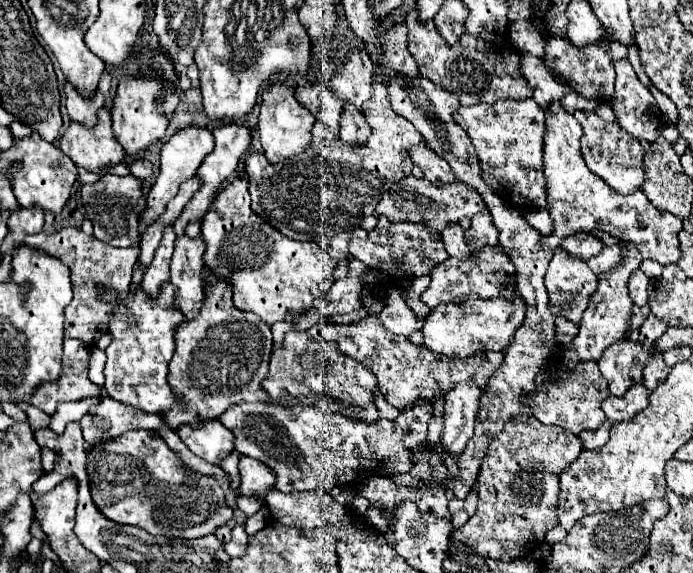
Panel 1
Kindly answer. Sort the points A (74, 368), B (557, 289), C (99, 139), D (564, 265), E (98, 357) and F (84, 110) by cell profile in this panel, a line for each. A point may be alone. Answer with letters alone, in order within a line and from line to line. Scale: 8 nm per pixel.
A
B D
C
E
F

